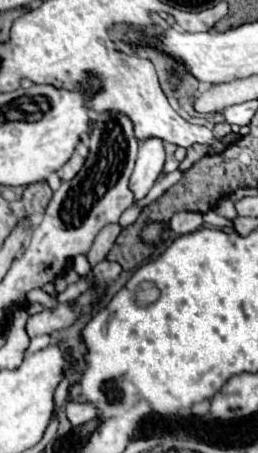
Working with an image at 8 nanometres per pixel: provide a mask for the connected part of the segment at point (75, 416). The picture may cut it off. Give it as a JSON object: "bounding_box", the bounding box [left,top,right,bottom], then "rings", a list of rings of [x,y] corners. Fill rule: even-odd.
{"bounding_box":[66,400,96,426],"rings":[[[76,400],[76,402],[70,402],[66,406],[66,418],[70,420],[72,426],[80,426],[88,420],[92,420],[96,416],[96,408],[92,404],[86,404],[82,400]]]}

